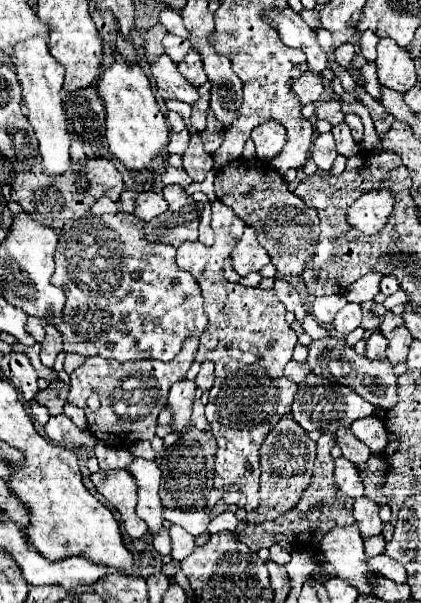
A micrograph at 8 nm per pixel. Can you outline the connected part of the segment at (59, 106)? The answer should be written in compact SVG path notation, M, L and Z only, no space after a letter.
M29 38L29 40L19 42L15 46L15 54L11 56L11 62L17 68L17 76L23 88L23 102L29 108L27 120L35 128L35 134L39 140L43 172L47 176L63 176L71 168L71 158L69 158L71 134L67 130L67 116L65 116L63 100L61 100L65 68L59 62L55 62L45 38Z

